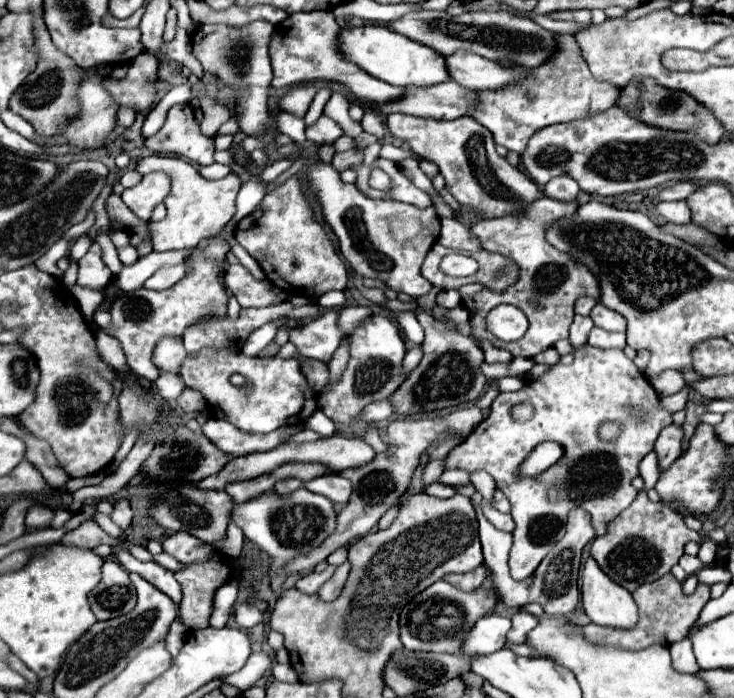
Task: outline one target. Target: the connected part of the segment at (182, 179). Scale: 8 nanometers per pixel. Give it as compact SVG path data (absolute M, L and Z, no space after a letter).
M150 155L140 159L136 171L142 176L152 171L164 171L172 179L172 191L168 195L168 201L164 201L168 215L160 223L150 223L152 245L156 251L196 247L202 239L214 237L236 213L236 195L242 185L236 173L230 173L220 181L210 181L204 179L198 173L198 169L192 163L184 161L182 157L164 157L164 155Z

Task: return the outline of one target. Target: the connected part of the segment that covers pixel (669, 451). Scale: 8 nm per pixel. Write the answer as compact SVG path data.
M668 425L662 429L660 437L656 439L654 451L658 453L658 461L660 461L660 469L668 469L678 457L680 457L680 445L682 445L682 437L684 431L680 425Z

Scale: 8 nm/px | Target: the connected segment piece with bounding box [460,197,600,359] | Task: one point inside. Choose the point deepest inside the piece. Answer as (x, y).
(546, 273)

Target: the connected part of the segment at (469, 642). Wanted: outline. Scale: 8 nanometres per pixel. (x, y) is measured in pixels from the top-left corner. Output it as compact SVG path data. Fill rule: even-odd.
M500 615L482 617L464 637L462 653L466 655L488 655L504 647L506 633L510 629L510 619Z

